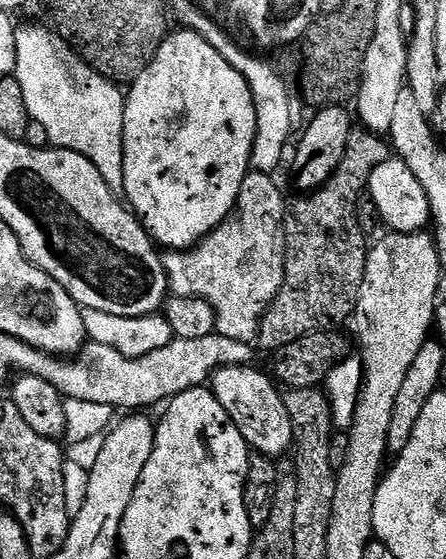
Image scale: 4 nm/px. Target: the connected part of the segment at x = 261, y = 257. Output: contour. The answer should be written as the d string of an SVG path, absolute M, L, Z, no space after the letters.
M256 170L246 175L232 217L196 247L164 256L170 292L209 302L217 317L216 334L250 344L260 336L261 319L285 280L287 199L285 203L275 179Z

